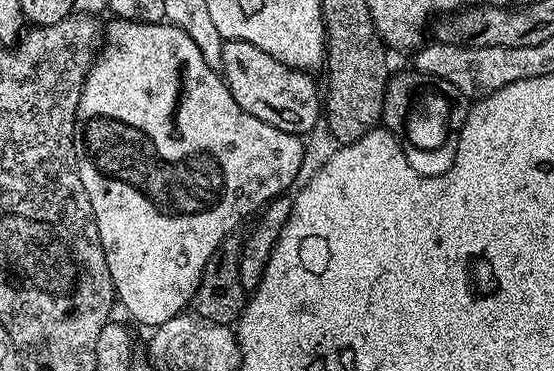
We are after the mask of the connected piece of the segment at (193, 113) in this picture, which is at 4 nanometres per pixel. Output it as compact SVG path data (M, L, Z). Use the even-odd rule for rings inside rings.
M124 18L111 20L105 26L105 41L91 63L91 70L83 80L83 91L79 96L75 113L75 163L81 176L81 184L85 184L85 192L89 192L89 204L93 204L93 212L97 216L97 232L101 236L101 248L105 248L105 260L109 264L109 276L115 285L115 296L120 307L124 306L143 326L154 328L165 324L171 318L184 313L192 305L197 288L201 284L201 276L205 272L205 264L213 256L213 252L221 244L226 234L236 229L242 218L250 219L260 208L267 205L272 198L278 198L287 186L296 185L295 177L303 166L304 139L297 134L281 132L281 128L273 128L273 124L265 124L265 120L257 120L257 116L249 116L233 100L223 75L216 67L205 64L201 50L181 28L169 21L130 22ZM159 146L191 146L191 150L215 150L215 154L223 154L223 158L199 158L199 162L167 162L163 170L159 170L159 162L151 162L151 150L159 150ZM159 174L163 174L163 186L175 178L183 178L183 174L191 174L191 186L187 190L163 190L163 198L159 198Z

